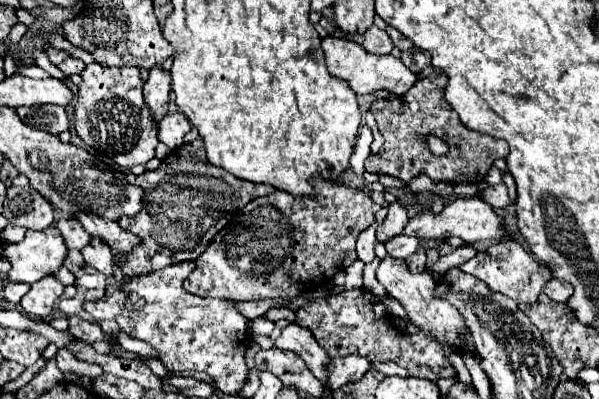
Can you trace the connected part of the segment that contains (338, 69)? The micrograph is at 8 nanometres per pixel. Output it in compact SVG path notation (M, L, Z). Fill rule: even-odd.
M327 36L323 38L323 52L325 52L325 62L327 62L327 70L329 74L343 78L349 82L349 86L355 90L355 94L373 94L379 90L387 90L393 96L401 96L405 94L421 76L411 72L401 58L395 56L377 56L377 54L369 54L361 44L347 40L347 38L335 38L335 36Z

